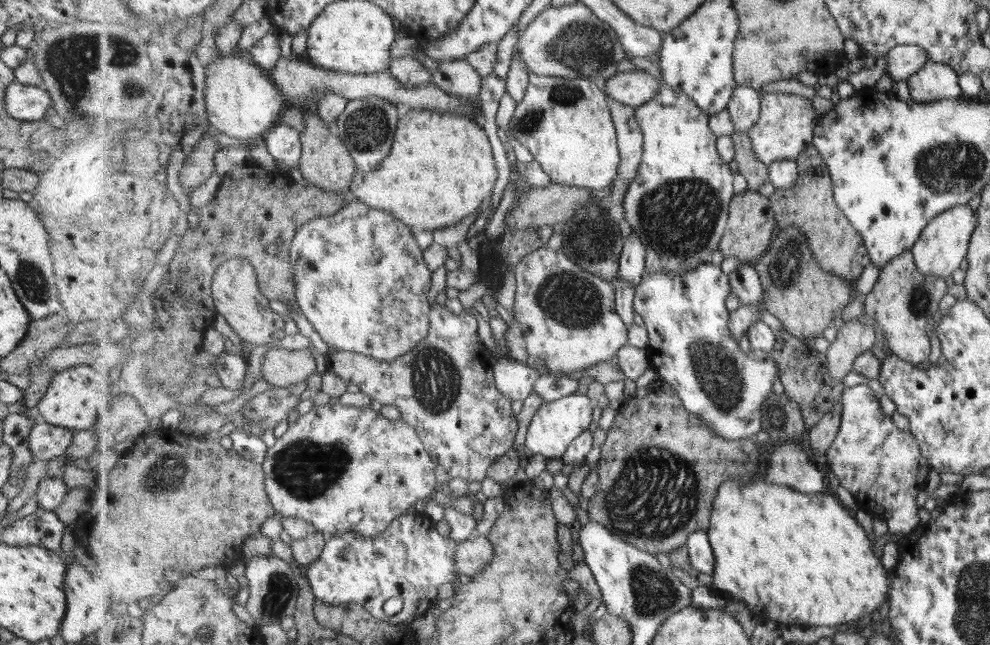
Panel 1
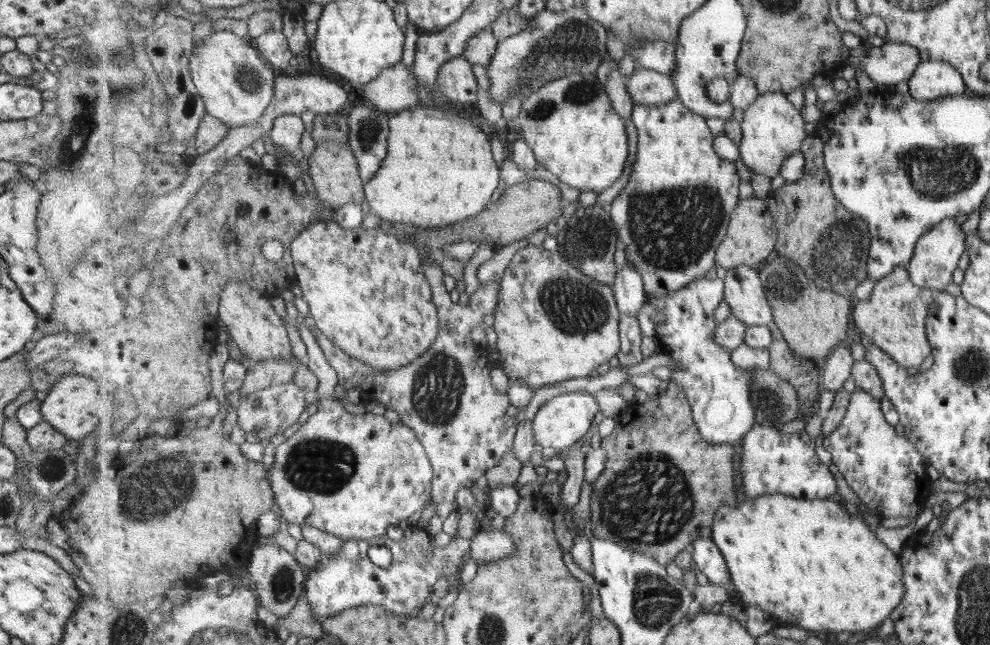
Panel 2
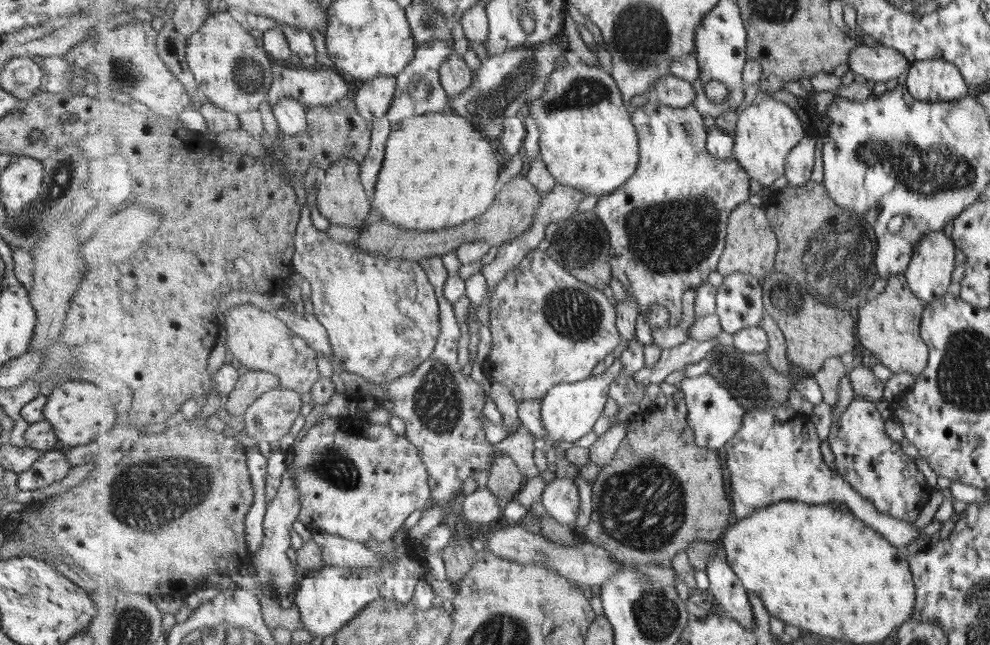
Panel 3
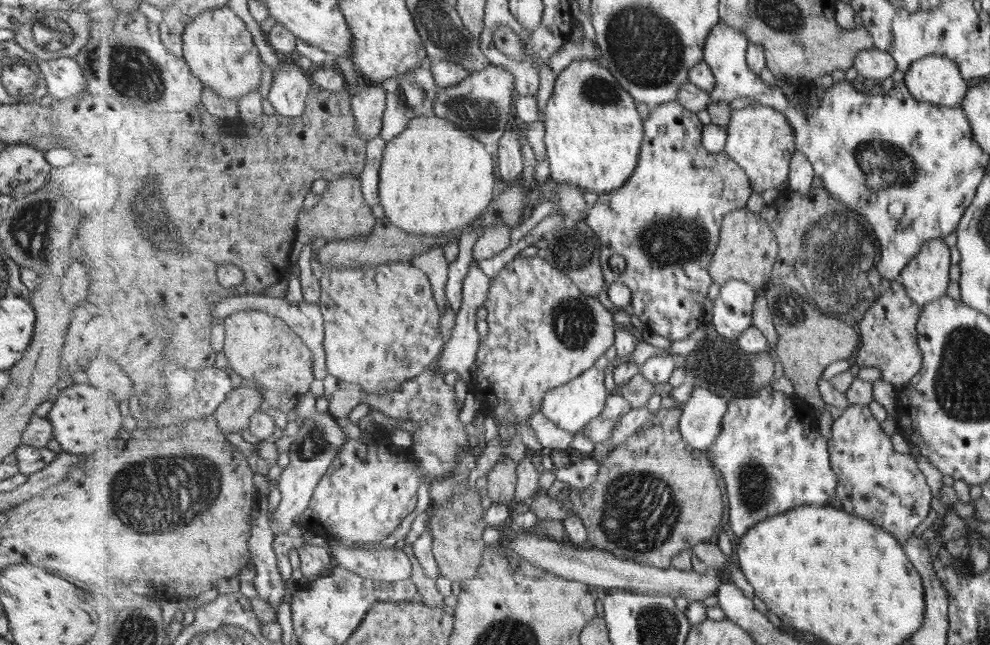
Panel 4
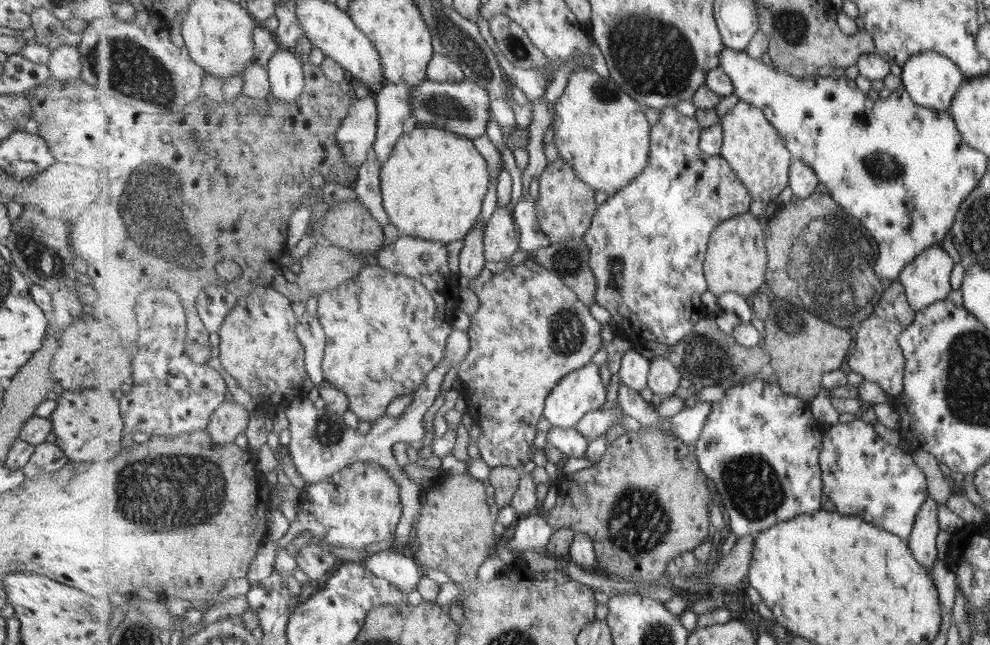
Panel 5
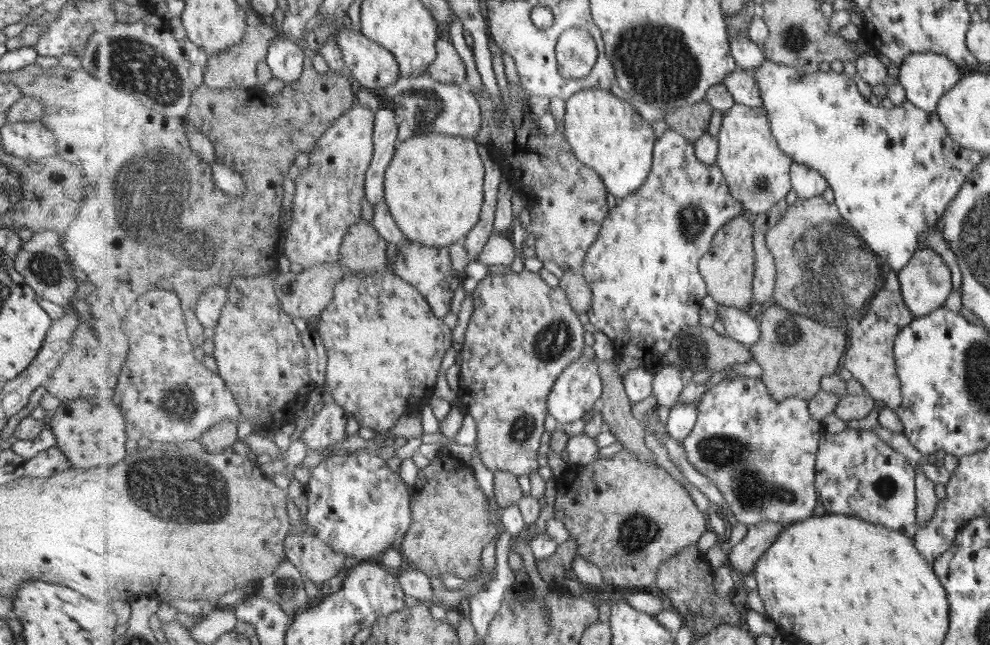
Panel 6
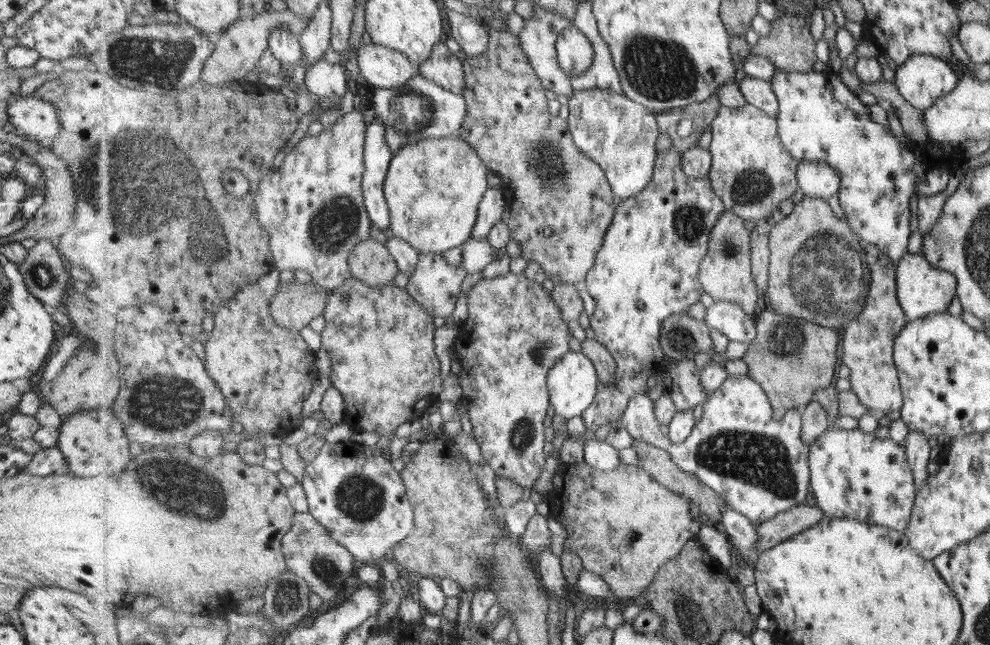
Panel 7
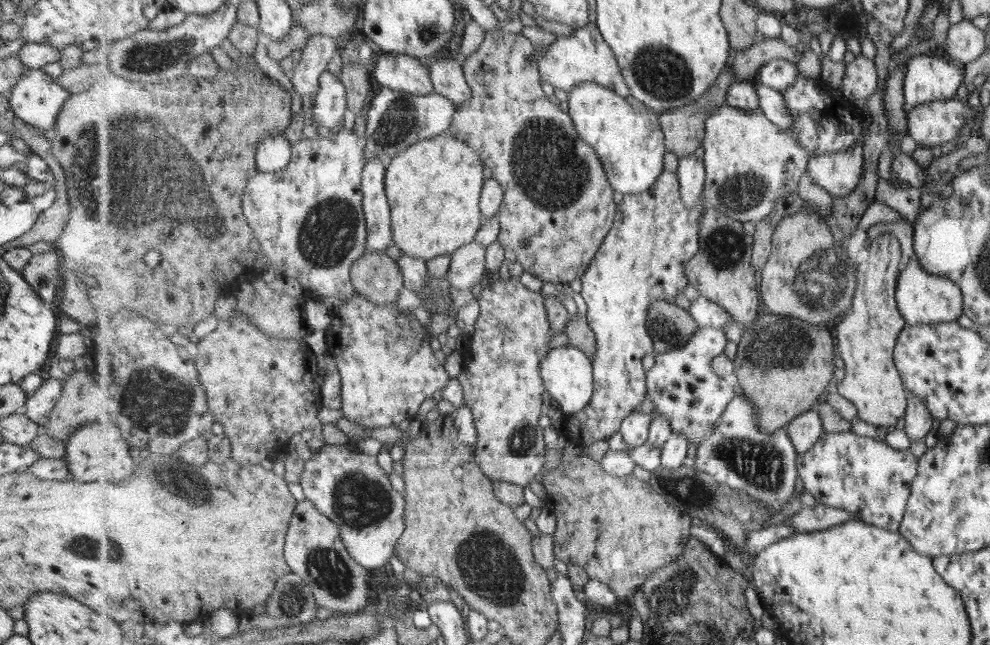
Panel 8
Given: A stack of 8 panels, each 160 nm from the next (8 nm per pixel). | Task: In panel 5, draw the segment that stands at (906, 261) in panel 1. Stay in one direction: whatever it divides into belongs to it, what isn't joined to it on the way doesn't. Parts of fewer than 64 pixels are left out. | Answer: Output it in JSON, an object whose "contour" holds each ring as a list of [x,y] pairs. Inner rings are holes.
{"contour":[[[882,277],[879,280],[883,280],[883,290],[887,292],[884,292],[883,299],[876,305],[875,314],[854,329],[855,344],[847,363],[850,370],[860,373],[865,380],[876,382],[895,400],[904,392],[907,367],[907,358],[899,346],[900,336],[907,327],[914,324],[917,312],[910,306],[906,289],[899,280],[890,282]]]}

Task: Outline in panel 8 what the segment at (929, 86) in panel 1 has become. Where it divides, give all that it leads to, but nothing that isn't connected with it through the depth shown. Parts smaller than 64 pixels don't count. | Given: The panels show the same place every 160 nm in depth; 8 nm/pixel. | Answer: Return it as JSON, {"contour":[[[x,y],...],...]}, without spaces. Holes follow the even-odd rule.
{"contour":[[[917,55],[907,62],[904,96],[909,108],[953,98],[961,76],[953,62],[938,56]]]}

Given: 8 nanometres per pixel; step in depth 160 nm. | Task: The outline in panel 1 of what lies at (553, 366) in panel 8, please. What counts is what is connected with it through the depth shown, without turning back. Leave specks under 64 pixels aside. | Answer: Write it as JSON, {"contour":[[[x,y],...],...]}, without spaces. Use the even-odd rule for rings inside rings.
{"contour":[[[578,392],[553,402],[543,402],[536,410],[531,426],[529,426],[526,448],[532,454],[542,454],[548,459],[561,459],[570,445],[591,426],[593,406],[594,403],[589,396],[581,395]]]}

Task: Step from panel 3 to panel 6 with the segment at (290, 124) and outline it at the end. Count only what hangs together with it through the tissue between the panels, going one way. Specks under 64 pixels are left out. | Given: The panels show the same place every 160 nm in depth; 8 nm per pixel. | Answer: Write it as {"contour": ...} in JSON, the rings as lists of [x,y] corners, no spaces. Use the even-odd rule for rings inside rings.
{"contour":[[[282,35],[271,43],[266,61],[275,77],[285,82],[297,82],[303,74],[305,52],[296,41]]]}

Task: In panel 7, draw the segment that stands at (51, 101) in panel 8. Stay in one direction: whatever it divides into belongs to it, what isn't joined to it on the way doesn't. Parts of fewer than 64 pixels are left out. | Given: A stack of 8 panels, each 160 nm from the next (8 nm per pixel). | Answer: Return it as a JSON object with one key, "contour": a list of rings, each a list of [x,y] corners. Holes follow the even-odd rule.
{"contour":[[[35,92],[25,97],[19,94],[13,97],[6,107],[6,115],[16,136],[39,145],[50,145],[59,132],[59,121],[52,104],[35,97]]]}

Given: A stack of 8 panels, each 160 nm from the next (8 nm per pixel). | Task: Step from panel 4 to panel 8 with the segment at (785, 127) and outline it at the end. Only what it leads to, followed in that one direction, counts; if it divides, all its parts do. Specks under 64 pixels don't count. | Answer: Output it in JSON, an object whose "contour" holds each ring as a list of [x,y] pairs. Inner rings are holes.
{"contour":[[[729,104],[720,106],[706,120],[703,148],[706,164],[703,196],[708,208],[713,207],[742,223],[768,218],[780,200],[796,193],[810,158],[817,155],[805,150],[761,110],[746,111]]]}

